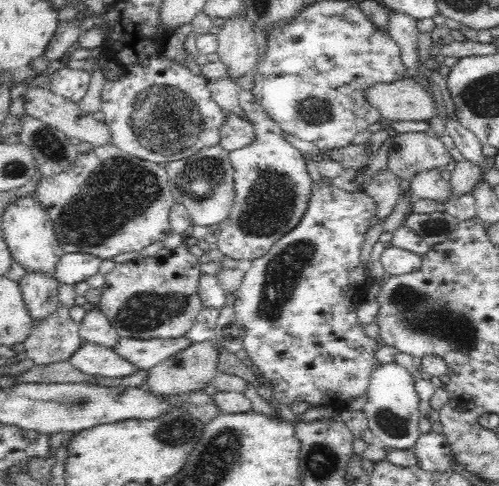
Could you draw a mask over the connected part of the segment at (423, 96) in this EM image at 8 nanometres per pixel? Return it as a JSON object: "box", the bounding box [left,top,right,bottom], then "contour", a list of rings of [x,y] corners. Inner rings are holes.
{"box":[365,77,435,121],"contour":[[[404,77],[393,83],[377,83],[365,91],[365,100],[373,104],[389,121],[428,121],[435,115],[435,100],[427,86],[415,78]]]}

